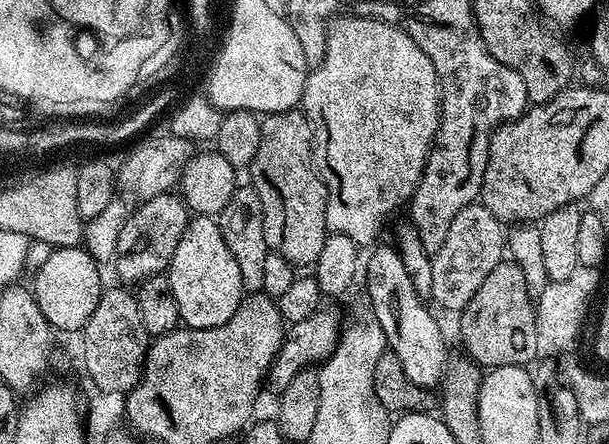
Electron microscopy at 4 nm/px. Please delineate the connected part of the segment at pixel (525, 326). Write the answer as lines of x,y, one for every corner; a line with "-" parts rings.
500,261
483,280
482,287
478,288
458,318
461,343
485,370
511,365
528,367
532,360
537,360
540,346
533,328
536,326
538,309
533,294
528,291
526,275
522,275
522,267
518,267
515,261

